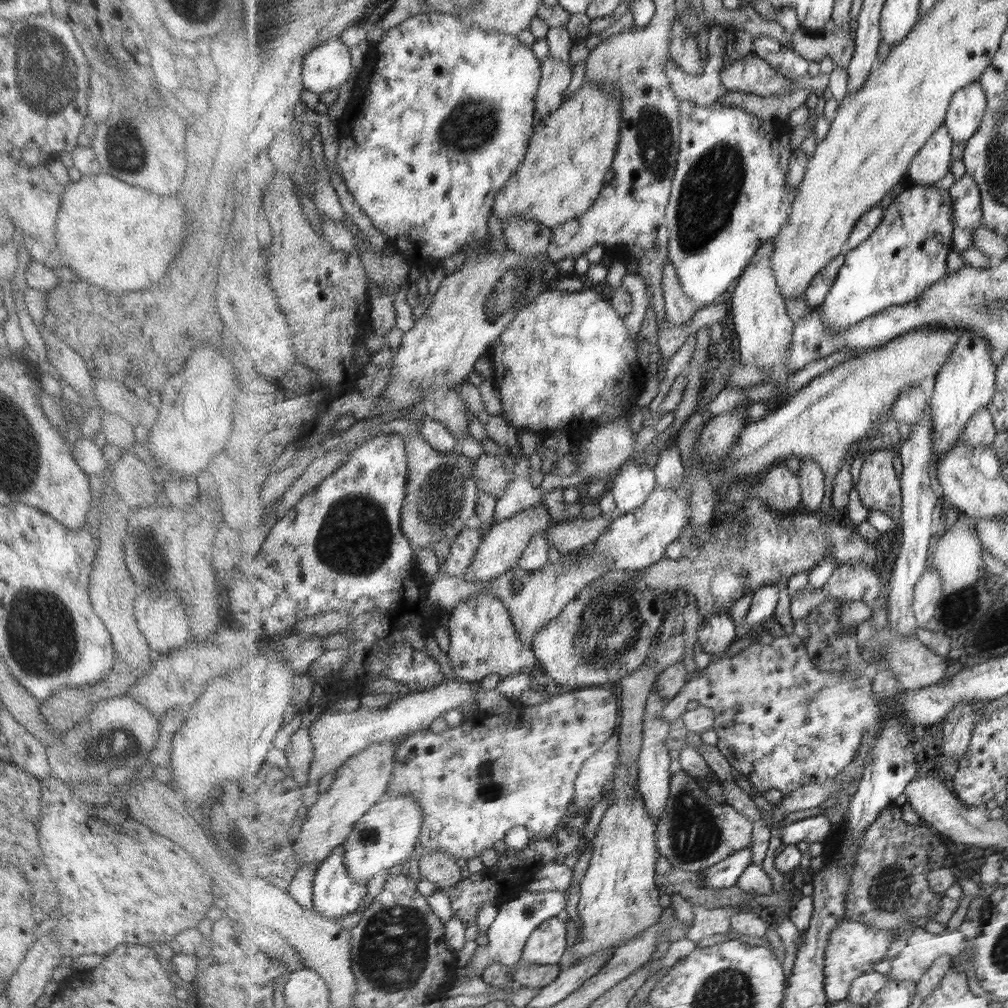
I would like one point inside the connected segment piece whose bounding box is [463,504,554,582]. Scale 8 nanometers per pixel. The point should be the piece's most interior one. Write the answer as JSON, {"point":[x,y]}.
{"point":[504,545]}

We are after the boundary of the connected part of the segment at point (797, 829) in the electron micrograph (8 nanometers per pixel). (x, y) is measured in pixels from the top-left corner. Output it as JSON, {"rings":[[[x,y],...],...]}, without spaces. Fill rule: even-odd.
{"rings":[[[820,813],[810,818],[801,819],[788,826],[782,827],[781,842],[785,845],[798,842],[824,842],[832,835],[831,820]]]}

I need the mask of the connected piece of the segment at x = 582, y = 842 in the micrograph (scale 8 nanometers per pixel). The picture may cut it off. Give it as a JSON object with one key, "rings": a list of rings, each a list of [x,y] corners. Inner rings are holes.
{"rings":[[[572,808],[563,818],[562,824],[559,824],[553,837],[541,840],[533,839],[523,850],[510,849],[505,854],[499,854],[499,859],[495,865],[484,867],[483,870],[470,874],[467,879],[458,882],[447,894],[452,904],[452,916],[461,920],[463,924],[473,921],[477,923],[476,918],[487,902],[489,904],[495,902],[495,906],[498,907],[505,902],[511,902],[511,899],[516,899],[517,894],[521,894],[527,888],[527,882],[531,876],[547,863],[561,862],[561,858],[573,850],[577,850],[581,855],[590,846],[590,842],[583,838],[583,828],[587,824],[590,814],[591,809],[579,811],[579,809]],[[513,878],[518,881],[511,884]]]}

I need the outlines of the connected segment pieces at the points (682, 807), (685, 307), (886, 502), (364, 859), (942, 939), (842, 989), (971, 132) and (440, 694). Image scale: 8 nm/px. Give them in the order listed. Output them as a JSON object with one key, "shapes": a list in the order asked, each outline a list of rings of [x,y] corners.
{"shapes":[[[[681,770],[672,774],[670,798],[657,828],[659,853],[675,868],[699,873],[751,846],[753,822],[733,806],[711,801],[697,778]]],[[[670,260],[663,267],[661,286],[666,301],[666,320],[675,325],[687,324],[695,316],[697,308],[693,307],[693,299],[687,297],[677,274],[677,267]]],[[[870,450],[863,455],[856,491],[862,503],[871,510],[879,510],[892,519],[902,518],[902,480],[897,474],[893,450]]],[[[385,795],[379,803],[363,816],[348,837],[344,846],[345,864],[350,875],[360,882],[369,882],[375,874],[389,872],[394,866],[407,864],[407,875],[419,882],[422,875],[419,864],[412,856],[419,844],[419,834],[423,830],[423,809],[415,797],[409,795]]],[[[915,927],[907,945],[891,960],[891,970],[886,974],[890,980],[921,980],[929,966],[945,956],[963,956],[968,942],[963,932],[943,931],[932,934],[924,927]]],[[[847,916],[842,918],[842,921],[837,924],[833,934],[829,937],[828,945],[825,951],[825,974],[824,980],[827,1004],[837,1004],[842,1000],[846,1000],[849,996],[853,981],[859,978],[862,974],[871,971],[873,966],[881,960],[885,960],[891,942],[896,938],[896,934],[892,930],[876,929],[851,920]]],[[[973,83],[954,94],[945,126],[956,143],[968,142],[980,129],[988,98],[981,83]]],[[[455,678],[444,680],[438,687],[425,692],[411,692],[387,702],[387,706],[371,707],[365,704],[350,713],[325,711],[309,726],[309,736],[314,746],[310,777],[315,780],[324,774],[335,773],[349,758],[359,755],[373,744],[387,743],[399,737],[407,738],[420,730],[427,730],[435,719],[449,710],[459,710],[467,715],[470,702],[476,699],[474,683]]]]}

